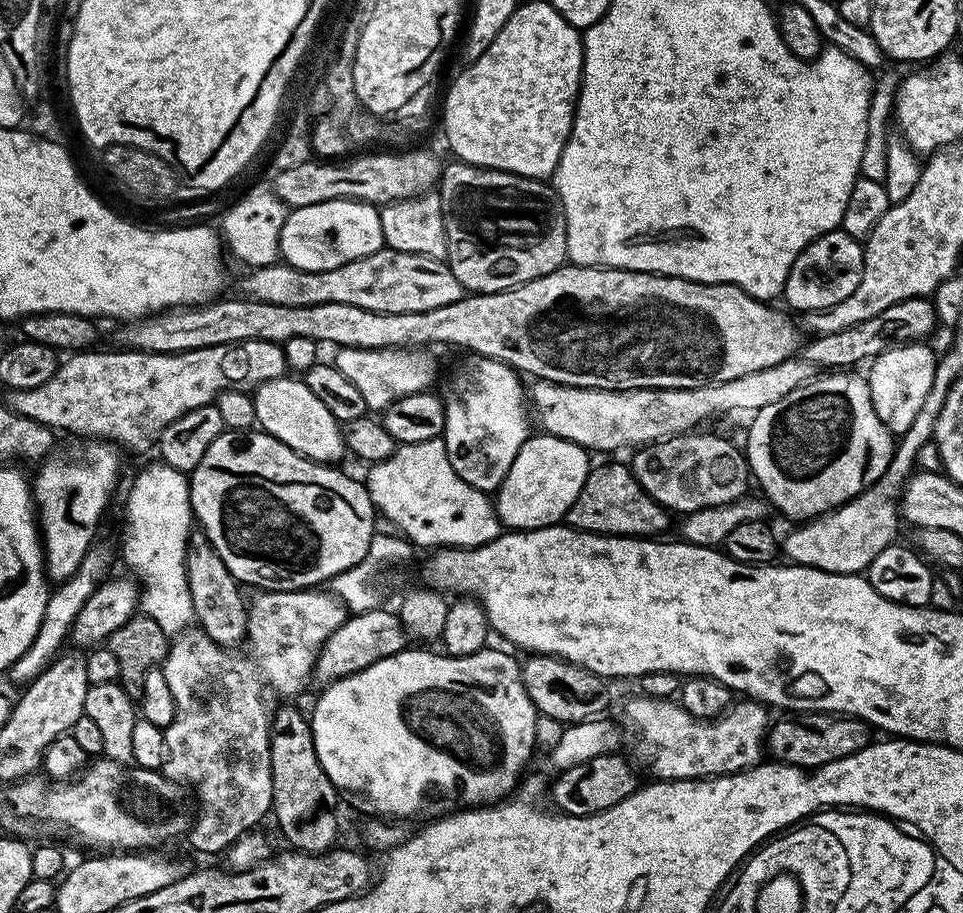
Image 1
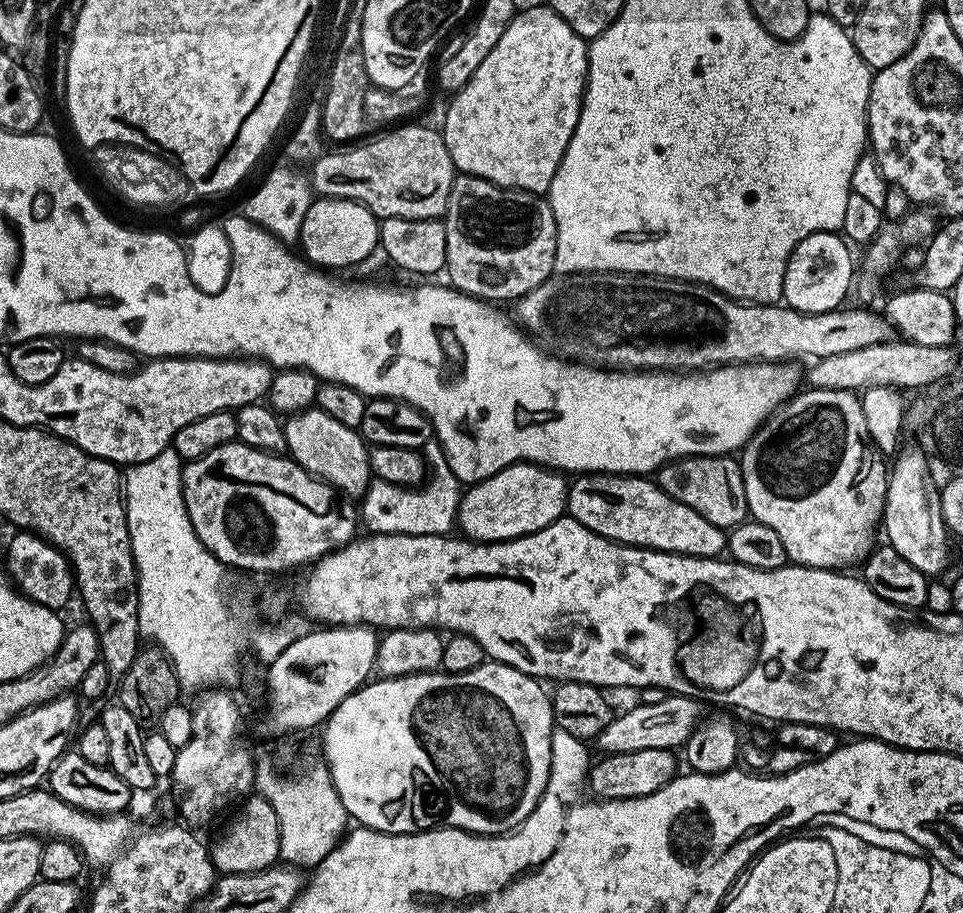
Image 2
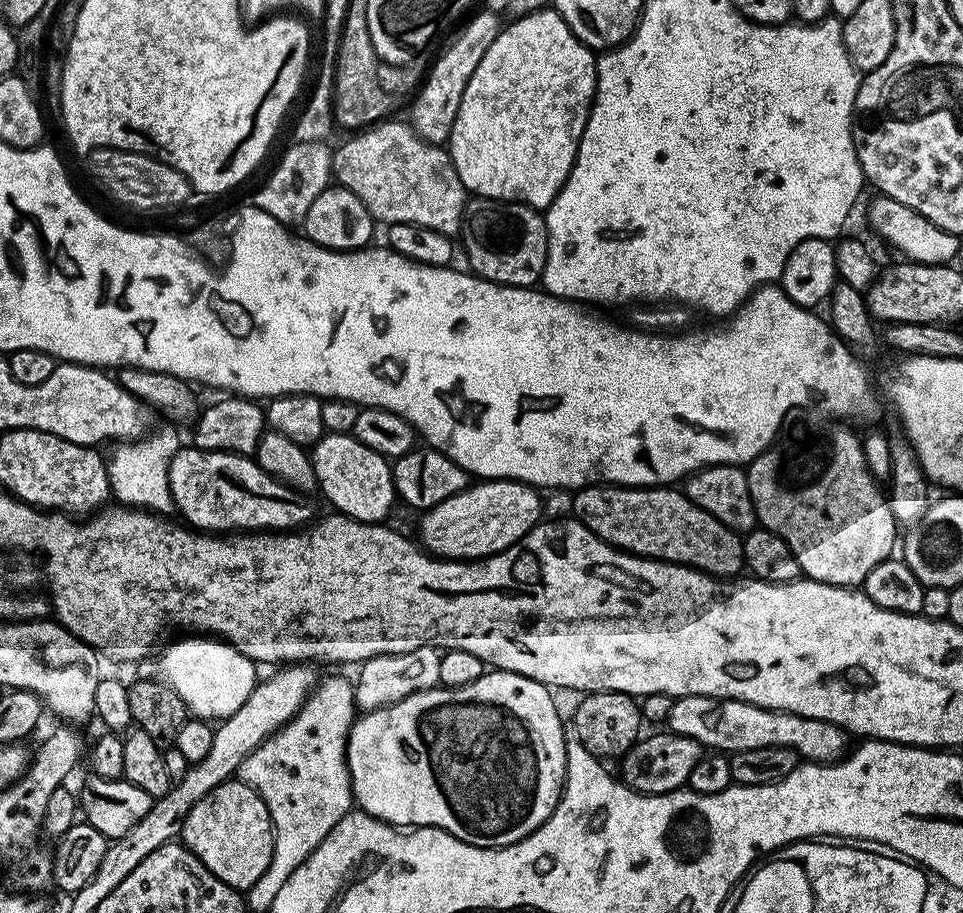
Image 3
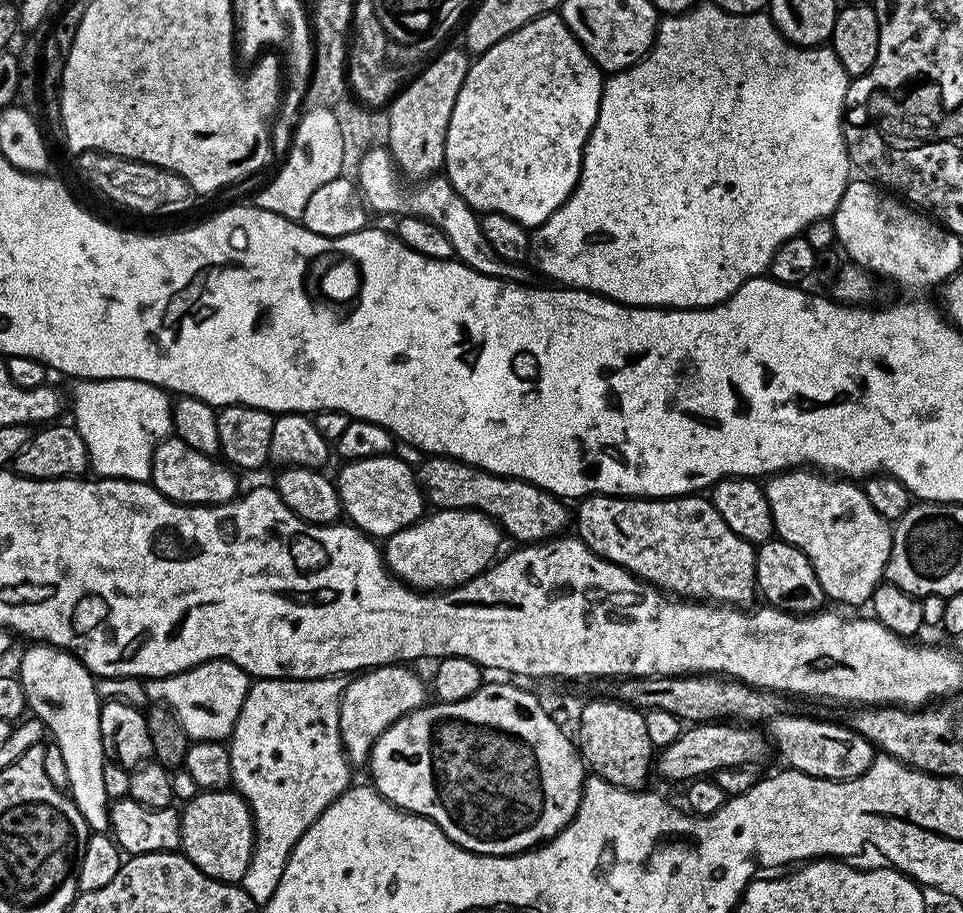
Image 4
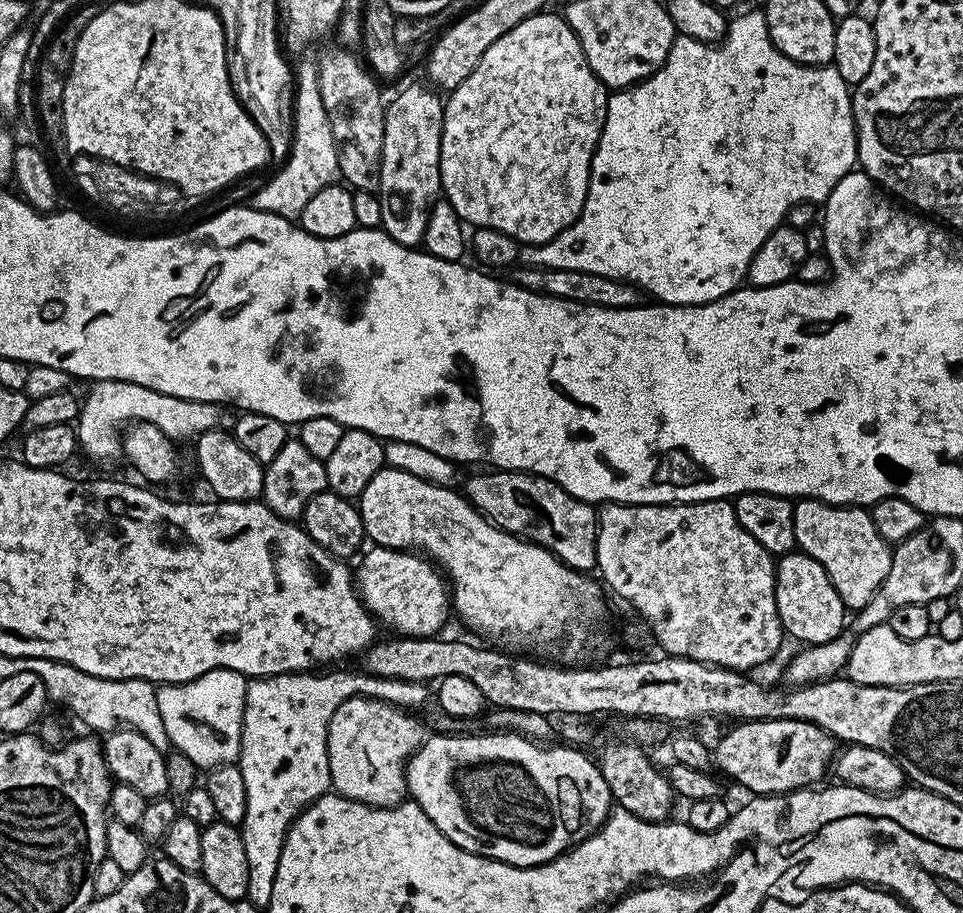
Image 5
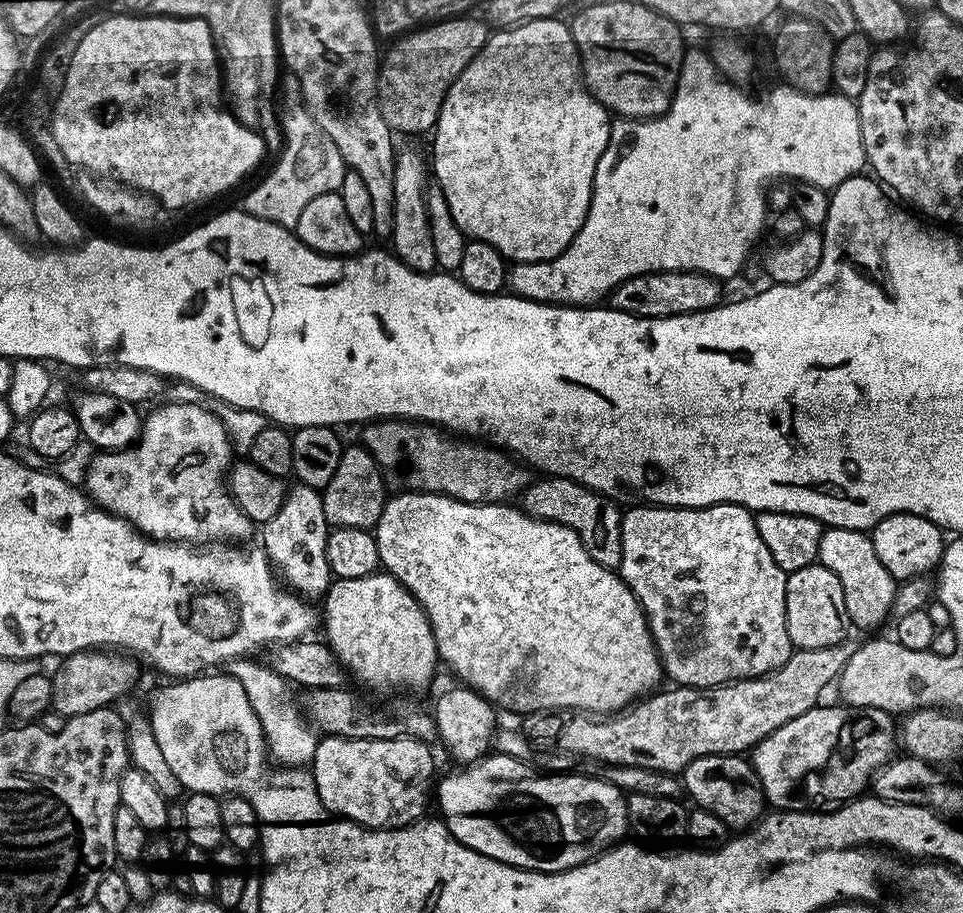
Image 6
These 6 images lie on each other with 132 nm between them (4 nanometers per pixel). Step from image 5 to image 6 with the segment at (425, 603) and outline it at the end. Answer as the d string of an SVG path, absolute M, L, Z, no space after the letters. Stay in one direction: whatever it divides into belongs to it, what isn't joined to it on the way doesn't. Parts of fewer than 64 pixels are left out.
M373 574L366 577L333 579L328 585L328 591L322 597L324 603L324 612L322 608L322 628L324 624L323 635L326 637L326 642L334 650L334 654L339 658L340 663L356 680L361 680L368 688L400 688L396 690L412 690L408 688L424 688L432 680L432 675L436 672L436 664L438 665L438 657L436 655L436 643L434 642L434 634L432 627L428 621L428 615L422 610L422 606L417 602L406 589L399 584L394 577L387 574Z

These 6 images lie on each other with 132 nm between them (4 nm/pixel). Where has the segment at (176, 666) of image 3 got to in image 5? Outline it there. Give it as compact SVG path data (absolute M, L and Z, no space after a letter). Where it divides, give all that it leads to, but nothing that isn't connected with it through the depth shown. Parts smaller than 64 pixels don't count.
M215 668L185 684L157 687L158 709L171 747L190 758L190 762L200 770L236 764L240 758L244 699L248 686L249 681L242 673L229 668Z

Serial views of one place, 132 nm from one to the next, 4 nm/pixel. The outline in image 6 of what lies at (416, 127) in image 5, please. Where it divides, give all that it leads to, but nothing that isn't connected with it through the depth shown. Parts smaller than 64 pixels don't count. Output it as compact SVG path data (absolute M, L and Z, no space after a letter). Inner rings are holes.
M408 148L397 151L394 166L394 202L392 203L392 243L391 251L396 259L410 266L415 272L431 272L437 267L434 254L434 238L430 234L428 221L428 201L426 199L426 185L430 180L430 168L424 160ZM428 180L428 182L427 182ZM425 183L425 184L424 184Z

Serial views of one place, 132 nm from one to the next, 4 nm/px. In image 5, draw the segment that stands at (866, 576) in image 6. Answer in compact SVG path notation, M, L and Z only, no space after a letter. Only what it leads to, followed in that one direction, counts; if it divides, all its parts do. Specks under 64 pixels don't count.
M807 498L797 499L794 504L794 534L796 548L824 567L834 590L838 590L838 598L842 598L845 609L859 610L866 606L866 602L874 598L878 586L882 586L886 574L890 574L893 549L888 541L882 538L882 534L878 534L878 526L874 526L872 513L867 507L827 504Z

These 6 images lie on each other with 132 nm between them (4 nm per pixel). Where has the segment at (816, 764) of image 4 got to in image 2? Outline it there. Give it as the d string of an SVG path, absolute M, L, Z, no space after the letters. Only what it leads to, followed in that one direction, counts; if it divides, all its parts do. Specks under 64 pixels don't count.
M669 694L663 702L657 704L637 703L636 707L615 715L602 734L597 736L596 744L603 753L630 753L634 750L666 749L678 750L689 740L699 725L702 716L701 703L691 696Z

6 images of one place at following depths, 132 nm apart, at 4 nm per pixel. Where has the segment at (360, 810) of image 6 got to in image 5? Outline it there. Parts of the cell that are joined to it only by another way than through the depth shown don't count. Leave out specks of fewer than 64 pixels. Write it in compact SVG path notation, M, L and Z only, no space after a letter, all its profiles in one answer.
M351 696L338 710L334 710L334 718L330 718L330 726L326 734L326 754L330 762L331 791L347 800L362 802L371 808L393 808L404 803L408 796L408 757L424 743L426 731L418 715L411 711L397 708L384 698L370 696Z

